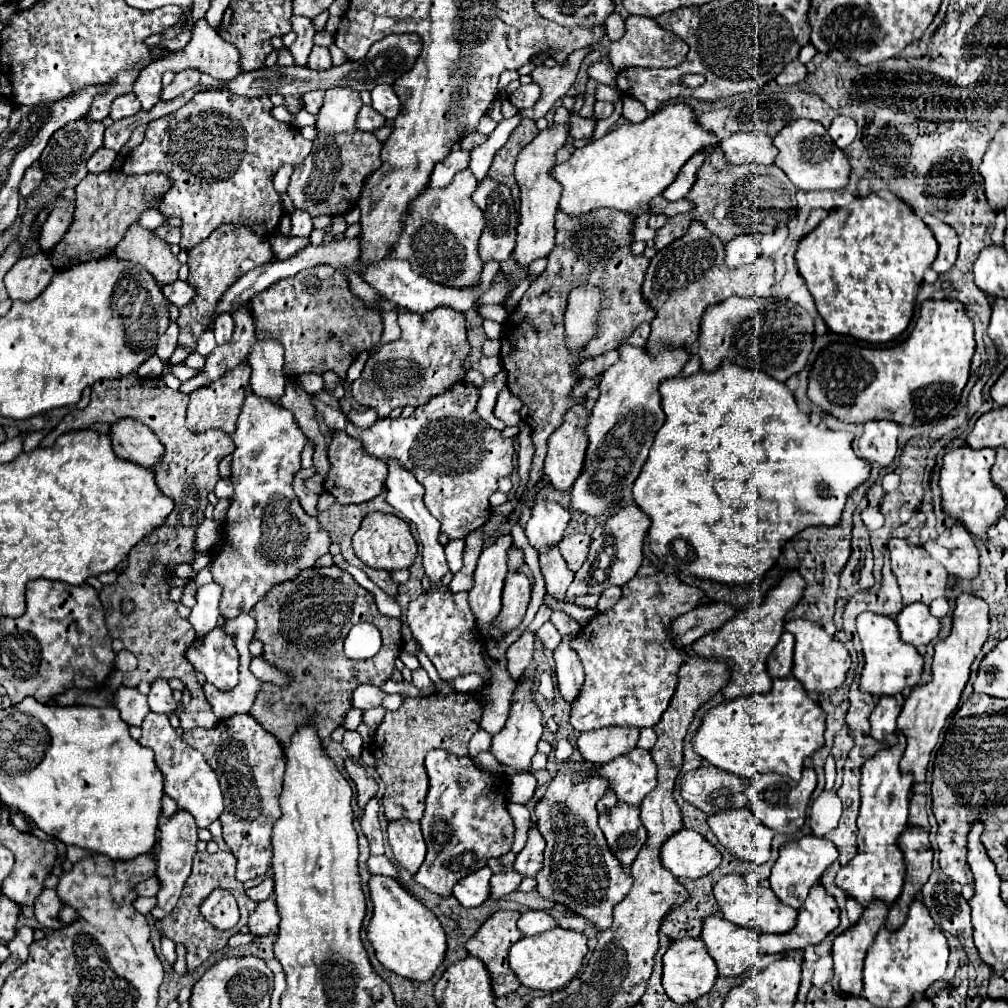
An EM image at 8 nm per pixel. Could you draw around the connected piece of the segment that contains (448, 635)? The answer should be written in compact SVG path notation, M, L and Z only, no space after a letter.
M438 588L434 592L422 594L408 604L406 620L414 638L420 642L424 654L436 666L442 680L452 680L458 674L470 674L470 672L484 676L486 682L490 680L490 670L486 668L482 658L484 640L476 628L476 620L468 606L466 592L452 594L448 588Z

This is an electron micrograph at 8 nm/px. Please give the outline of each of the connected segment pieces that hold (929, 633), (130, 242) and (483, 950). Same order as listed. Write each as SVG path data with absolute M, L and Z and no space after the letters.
M910 604L898 616L896 624L900 628L900 636L906 644L912 646L926 646L928 642L938 638L940 620L934 618L924 604Z
M138 222L128 228L114 254L120 260L132 260L142 264L160 286L170 284L178 278L180 262L170 252L170 246L156 234L152 234L152 230L142 228Z
M512 910L494 912L494 914L478 928L476 936L472 936L472 940L468 940L468 944L466 944L468 954L478 956L478 958L486 964L486 968L488 968L488 972L490 972L490 976L492 976L492 988L494 988L494 994L496 994L496 996L498 996L498 994L512 994L512 992L516 992L518 986L520 986L516 974L514 974L514 972L510 970L510 966L508 966L508 950L510 950L510 946L524 936L524 934L516 928L516 920L518 920L518 918L520 918L520 912L512 912Z

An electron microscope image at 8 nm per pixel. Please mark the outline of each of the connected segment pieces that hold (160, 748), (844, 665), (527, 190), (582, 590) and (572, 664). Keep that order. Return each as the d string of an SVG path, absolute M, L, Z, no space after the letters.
M150 712L144 718L142 736L138 742L154 750L156 766L164 774L164 792L178 802L180 810L186 810L194 816L198 828L208 828L210 822L214 822L220 816L220 810L224 808L224 804L222 804L222 790L220 790L216 772L208 766L204 756L184 744L184 740L170 726L168 716L156 714L156 712Z
M800 618L790 620L790 622L786 622L784 630L792 632L796 636L796 652L794 652L792 676L804 686L804 690L808 694L812 694L812 692L822 694L826 690L838 688L844 682L846 672L850 668L850 652L846 650L846 646L842 642L828 636L822 626L812 624L810 620L800 620Z
M558 108L554 114L554 124L542 130L528 146L522 148L516 160L516 182L520 186L520 226L518 226L518 238L516 238L516 248L514 248L514 258L520 264L530 264L536 258L548 256L550 250L554 248L554 216L558 212L558 202L560 202L560 182L552 176L552 168L556 166L556 152L564 146L570 130L570 116L572 110Z
M622 504L618 510L608 516L608 520L602 524L604 534L596 540L592 540L588 560L582 564L582 568L576 572L576 578L572 586L568 588L568 598L574 600L582 594L600 594L610 586L624 586L630 578L636 576L638 568L642 566L642 544L646 538L646 532L650 528L650 518L644 514L636 504Z
M576 634L562 638L562 644L554 650L554 662L556 662L556 682L562 698L572 706L576 696L580 694L580 688L584 684L584 670L576 656L576 652L570 648L570 640L574 640Z

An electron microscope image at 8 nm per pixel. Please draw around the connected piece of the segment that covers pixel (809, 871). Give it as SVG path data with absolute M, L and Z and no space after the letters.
M804 836L800 840L788 842L780 848L780 858L776 860L776 864L772 866L772 876L770 876L770 888L772 892L780 898L782 904L792 906L792 908L800 908L808 896L808 890L812 886L816 886L820 882L820 876L824 874L824 870L836 862L838 858L838 850L836 846L826 840L826 838L816 838L816 836Z

